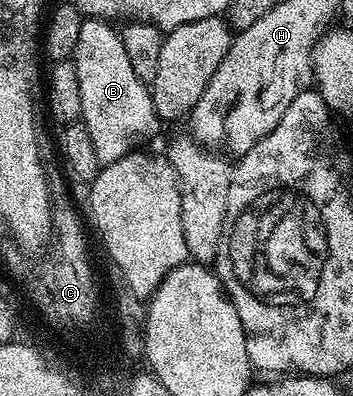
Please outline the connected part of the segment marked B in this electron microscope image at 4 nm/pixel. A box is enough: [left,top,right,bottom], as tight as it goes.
[74,18,162,165]

